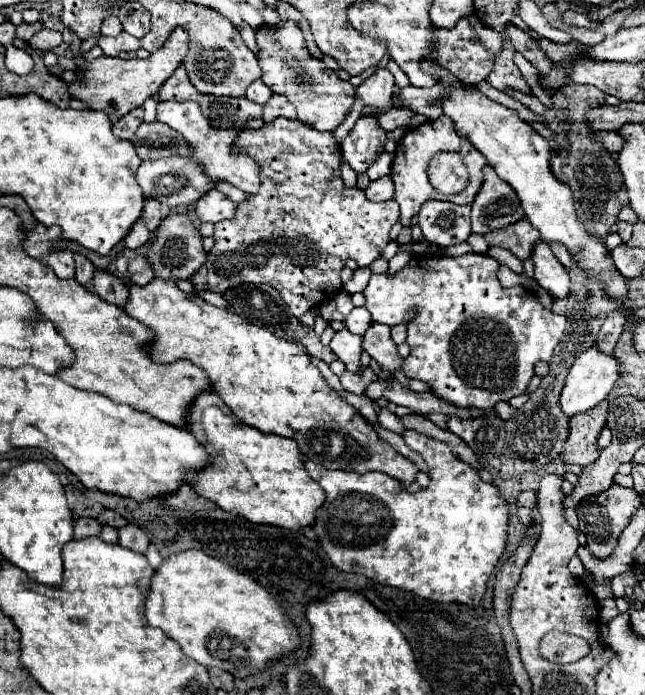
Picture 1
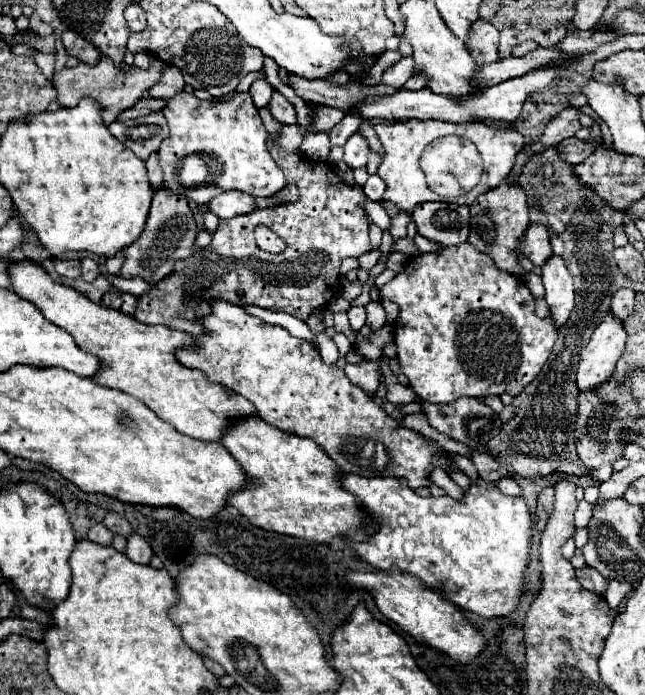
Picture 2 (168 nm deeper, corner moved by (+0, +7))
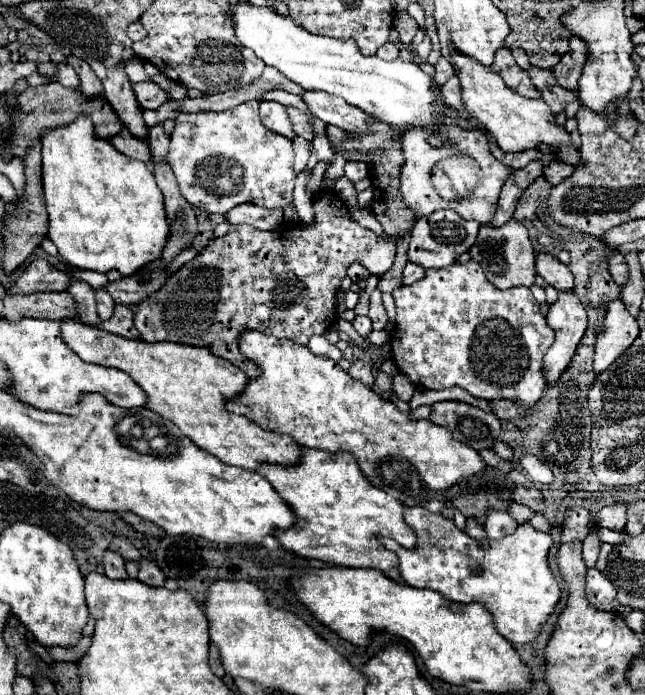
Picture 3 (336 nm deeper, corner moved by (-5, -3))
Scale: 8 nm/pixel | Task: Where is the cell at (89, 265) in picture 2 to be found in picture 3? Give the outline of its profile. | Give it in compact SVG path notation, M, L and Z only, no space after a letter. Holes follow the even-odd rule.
M98 288L98 290L96 290L96 306L98 306L98 316L100 316L100 320L108 320L108 318L112 316L114 300L112 300L112 296L110 296L104 288Z

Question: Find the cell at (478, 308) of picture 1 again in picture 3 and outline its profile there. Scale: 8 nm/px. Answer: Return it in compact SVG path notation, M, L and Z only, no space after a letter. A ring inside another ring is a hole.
M468 260L466 264L452 264L452 268L430 268L422 280L400 286L392 296L396 302L396 342L390 342L392 358L412 384L428 390L460 386L476 398L504 398L518 408L530 408L544 396L548 386L544 376L544 354L554 340L554 332L526 286L500 290L486 280L480 264Z

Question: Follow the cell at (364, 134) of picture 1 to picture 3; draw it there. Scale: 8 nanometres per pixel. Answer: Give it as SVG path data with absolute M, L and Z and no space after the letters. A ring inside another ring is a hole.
M352 160L352 162L346 164L346 178L348 178L350 182L358 182L358 180L368 178L368 176L370 176L370 168L368 168L366 162L356 162L356 160Z

